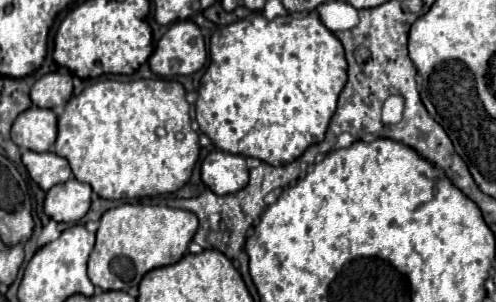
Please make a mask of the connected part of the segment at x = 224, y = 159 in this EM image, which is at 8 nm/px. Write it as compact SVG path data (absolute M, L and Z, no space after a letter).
M213 150L203 160L201 180L215 194L231 194L245 188L249 182L249 168L245 164L245 156Z

